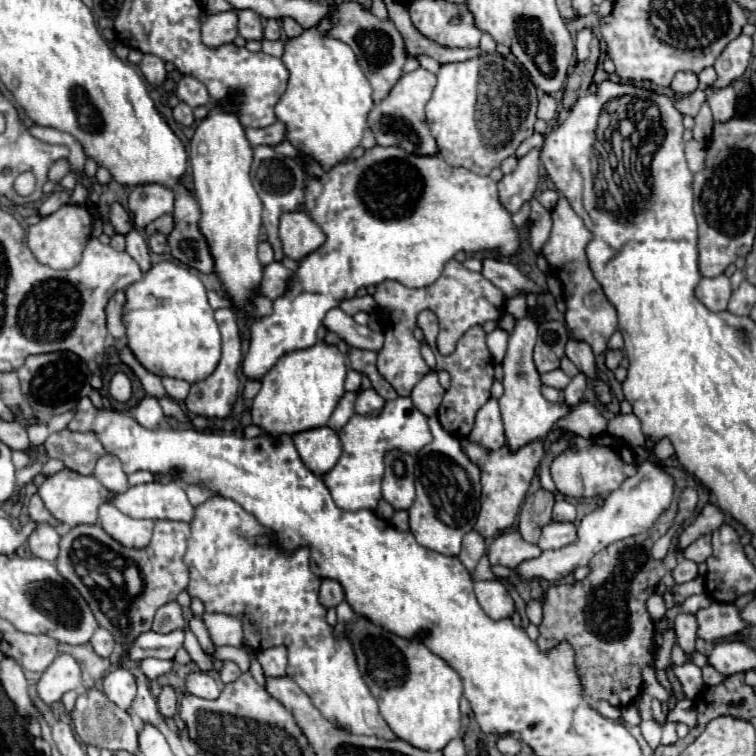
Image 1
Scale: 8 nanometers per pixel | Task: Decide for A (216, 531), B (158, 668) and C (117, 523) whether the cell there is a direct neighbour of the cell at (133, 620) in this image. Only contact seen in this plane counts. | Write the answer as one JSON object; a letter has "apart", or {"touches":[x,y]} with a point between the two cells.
{"A":{"touches":[183,557]},"B":"apart","C":{"touches":[122,543]}}

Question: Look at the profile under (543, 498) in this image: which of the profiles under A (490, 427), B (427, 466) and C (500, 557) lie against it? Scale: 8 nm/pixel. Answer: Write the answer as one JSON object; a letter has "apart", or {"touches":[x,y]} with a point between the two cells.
{"A":"apart","B":"apart","C":{"touches":[524,538]}}

